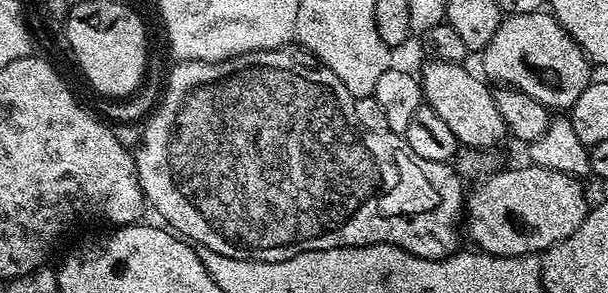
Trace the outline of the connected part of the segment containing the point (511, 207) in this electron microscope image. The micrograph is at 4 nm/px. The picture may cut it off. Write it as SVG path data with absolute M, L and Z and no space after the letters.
M527 166L489 174L467 192L466 235L483 254L518 257L549 251L555 243L570 237L588 216L590 202L579 178L573 183L550 183L550 169Z

